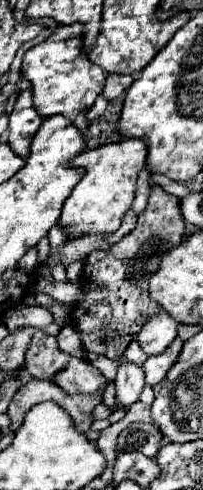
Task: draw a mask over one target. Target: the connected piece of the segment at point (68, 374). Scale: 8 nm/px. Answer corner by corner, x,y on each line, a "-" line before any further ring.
73,357
59,375
53,379
63,391
69,395
83,395
83,393
95,393
105,387
107,379
101,375
99,369
95,369
89,361

